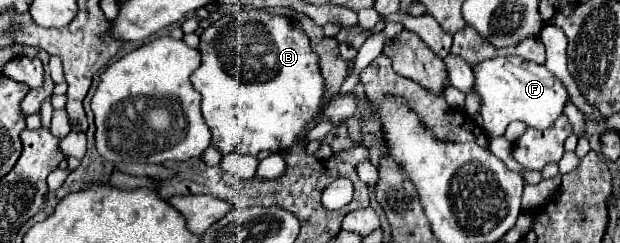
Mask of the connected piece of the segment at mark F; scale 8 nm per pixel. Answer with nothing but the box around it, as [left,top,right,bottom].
[472,56,568,138]

